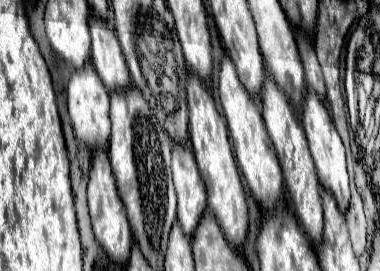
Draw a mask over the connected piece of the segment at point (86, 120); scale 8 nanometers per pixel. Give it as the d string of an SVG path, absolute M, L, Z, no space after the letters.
M87 62L81 70L77 70L67 86L67 106L69 116L73 120L73 130L79 142L91 146L91 148L107 148L107 140L111 134L111 122L109 122L109 90L99 80L99 74L95 72L93 64Z

